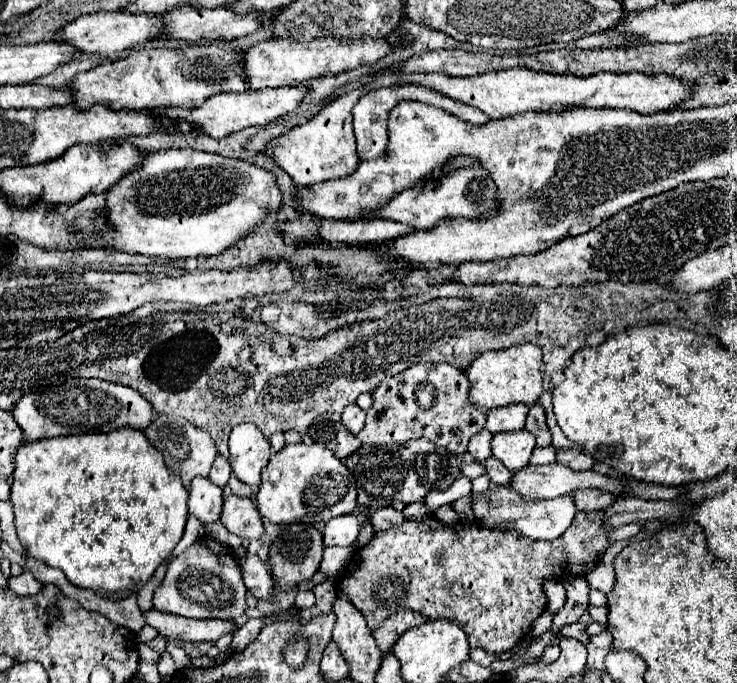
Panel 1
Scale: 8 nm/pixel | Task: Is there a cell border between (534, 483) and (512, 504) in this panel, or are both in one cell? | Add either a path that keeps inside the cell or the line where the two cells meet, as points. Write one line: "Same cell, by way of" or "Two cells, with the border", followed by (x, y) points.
Two cells, with the border (510, 485), (523, 500), (528, 501), (546, 500), (567, 494), (572, 495)

